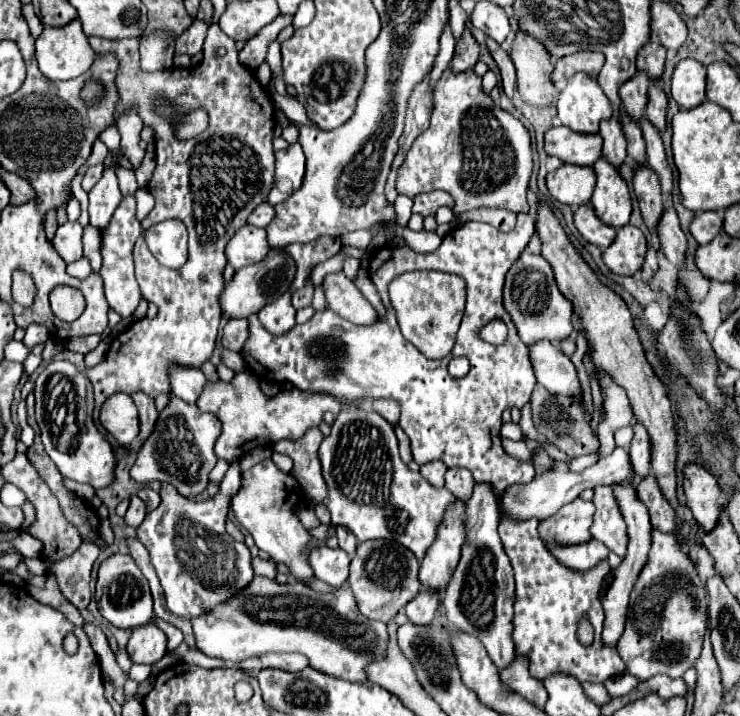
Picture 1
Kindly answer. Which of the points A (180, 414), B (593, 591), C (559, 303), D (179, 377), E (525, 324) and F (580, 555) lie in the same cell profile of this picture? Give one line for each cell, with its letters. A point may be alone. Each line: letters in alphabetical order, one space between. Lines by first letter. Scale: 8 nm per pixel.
A
B
C E
D
F

